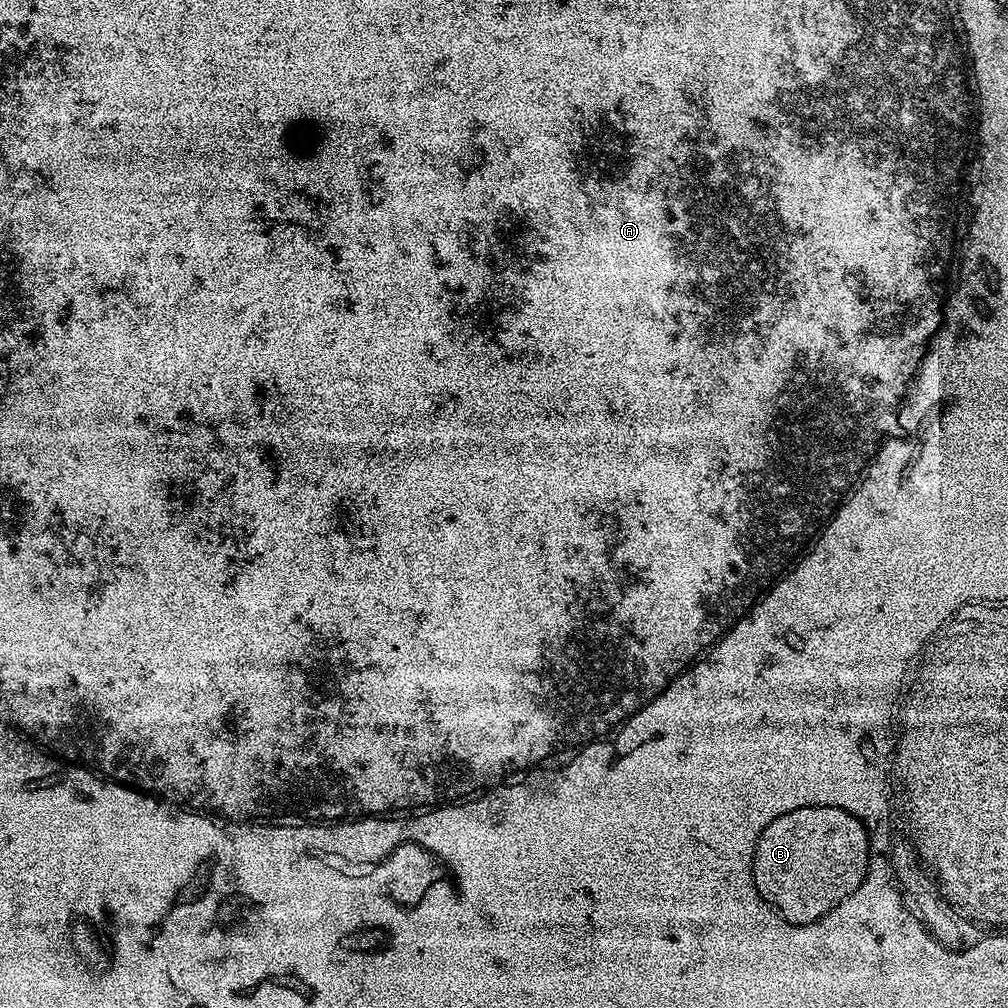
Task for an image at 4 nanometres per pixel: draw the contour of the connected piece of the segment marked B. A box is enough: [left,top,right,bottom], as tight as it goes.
[752,807,868,925]

